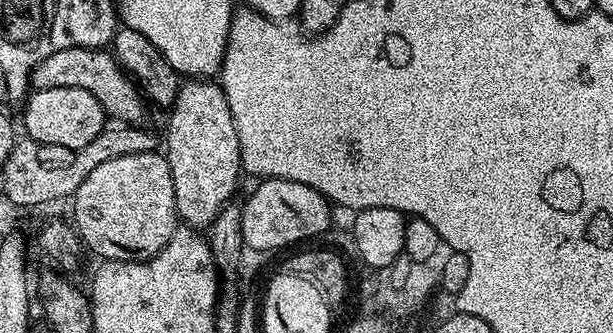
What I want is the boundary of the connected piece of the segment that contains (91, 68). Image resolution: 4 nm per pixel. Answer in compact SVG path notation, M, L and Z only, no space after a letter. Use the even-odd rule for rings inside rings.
M66 48L49 54L31 70L30 87L35 90L57 90L58 88L76 88L89 90L97 102L101 102L104 113L112 121L120 124L142 125L145 97L139 85L124 72L118 60L110 51L97 48Z

